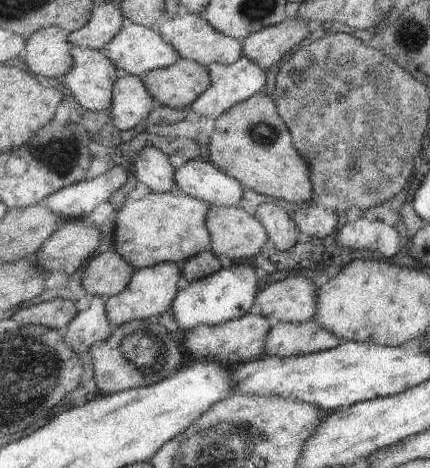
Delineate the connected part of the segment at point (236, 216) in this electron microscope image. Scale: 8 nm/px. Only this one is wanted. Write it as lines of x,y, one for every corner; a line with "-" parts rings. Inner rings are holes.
210,207
207,226
214,240
214,253
233,260
261,254
270,235
266,226
247,210
237,207

